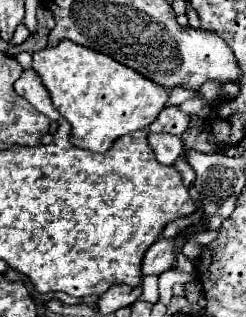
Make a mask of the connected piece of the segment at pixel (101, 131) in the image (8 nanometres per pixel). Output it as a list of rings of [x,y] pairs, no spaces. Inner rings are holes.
[[[74,41],[36,51],[34,71],[50,91],[52,105],[72,125],[72,143],[94,153],[106,153],[116,137],[146,129],[170,97],[168,89],[160,89],[148,77]]]

